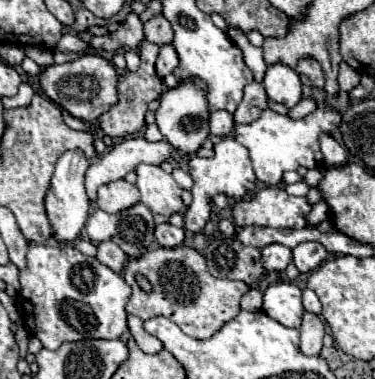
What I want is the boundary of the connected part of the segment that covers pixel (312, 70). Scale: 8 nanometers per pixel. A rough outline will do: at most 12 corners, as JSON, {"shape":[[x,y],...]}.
{"shape":[[312,57],[302,59],[296,71],[308,75],[314,87],[324,87],[324,73]]}

